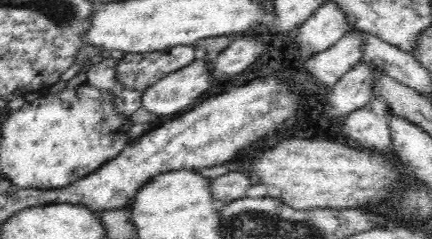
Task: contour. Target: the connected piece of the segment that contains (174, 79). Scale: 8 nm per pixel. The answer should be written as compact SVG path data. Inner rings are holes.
M195 59L184 68L162 77L142 92L141 107L153 115L171 115L189 110L195 97L211 87L211 61Z

